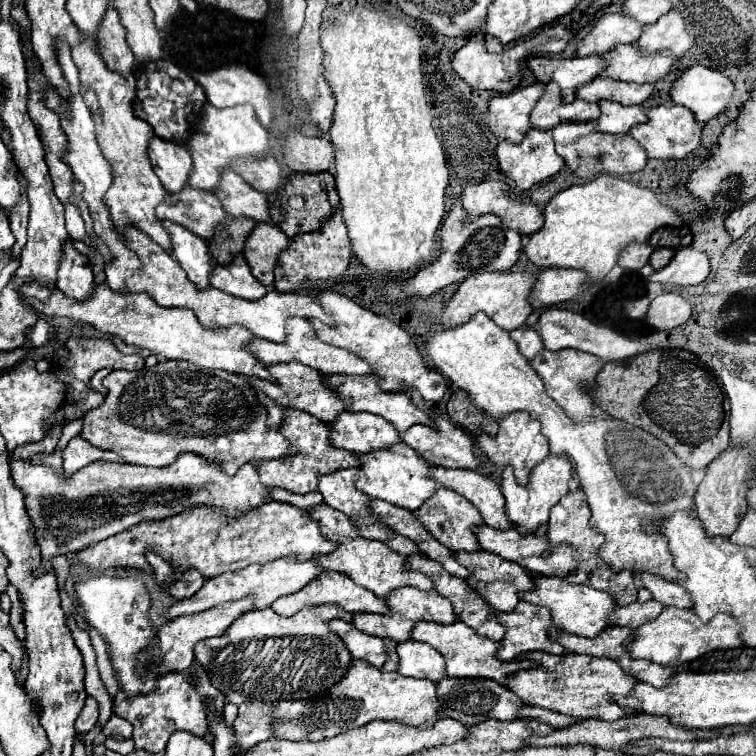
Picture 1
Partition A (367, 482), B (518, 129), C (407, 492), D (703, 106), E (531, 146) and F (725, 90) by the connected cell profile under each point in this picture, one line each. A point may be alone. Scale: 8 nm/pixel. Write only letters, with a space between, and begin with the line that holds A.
A C
B
D F
E

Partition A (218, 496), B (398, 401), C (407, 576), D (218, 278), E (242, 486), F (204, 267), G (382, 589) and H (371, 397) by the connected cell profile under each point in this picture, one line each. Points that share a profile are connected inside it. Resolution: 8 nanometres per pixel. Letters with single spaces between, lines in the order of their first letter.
A E
B H
C G
D
F

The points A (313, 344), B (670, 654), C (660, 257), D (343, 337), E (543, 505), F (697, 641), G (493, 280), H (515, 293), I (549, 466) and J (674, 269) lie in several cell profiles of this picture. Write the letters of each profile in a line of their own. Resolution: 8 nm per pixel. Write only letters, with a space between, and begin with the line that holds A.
A
B F
C
D
E I
G H
J

